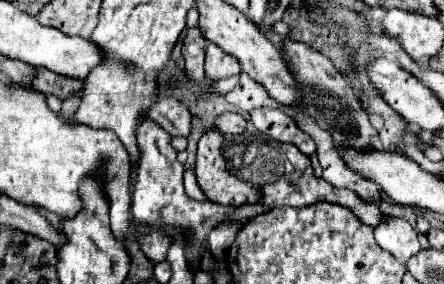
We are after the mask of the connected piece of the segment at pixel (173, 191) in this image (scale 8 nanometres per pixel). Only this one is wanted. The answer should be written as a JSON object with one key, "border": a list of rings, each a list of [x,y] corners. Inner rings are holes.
{"border":[[[144,120],[138,130],[136,130],[136,142],[138,142],[138,162],[134,164],[134,186],[132,186],[132,216],[138,222],[144,224],[154,224],[154,226],[164,226],[164,224],[172,224],[172,226],[180,226],[186,232],[192,234],[204,234],[208,236],[208,232],[222,222],[226,216],[234,216],[234,220],[242,220],[242,224],[246,222],[246,218],[254,218],[262,212],[268,212],[270,206],[264,204],[250,204],[250,206],[242,206],[242,208],[224,208],[220,204],[214,202],[198,202],[194,198],[190,198],[184,192],[184,166],[176,160],[176,150],[172,146],[172,136],[156,122],[152,120]]]}

